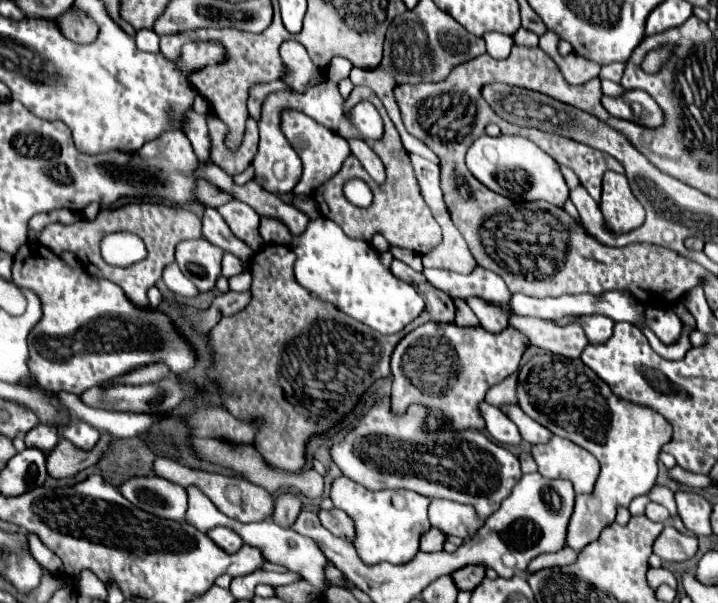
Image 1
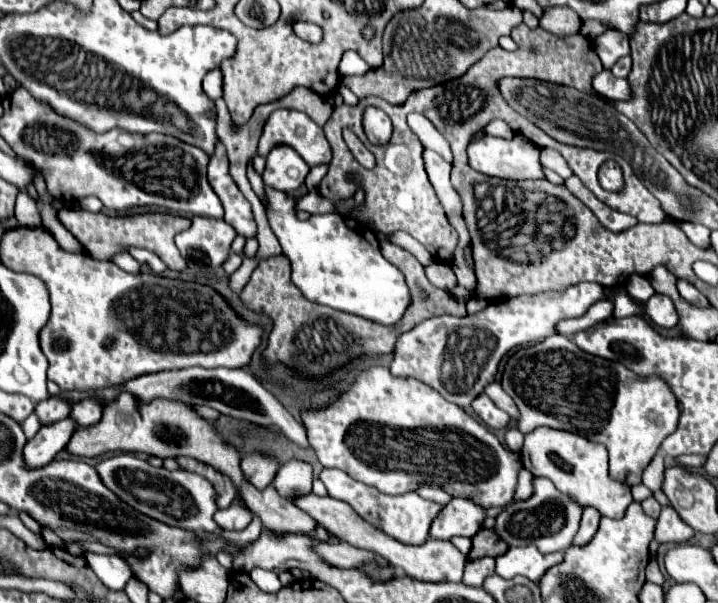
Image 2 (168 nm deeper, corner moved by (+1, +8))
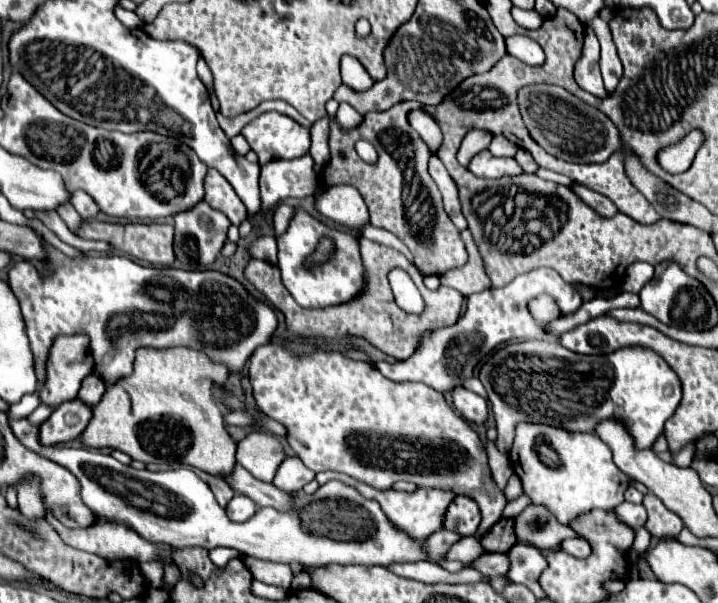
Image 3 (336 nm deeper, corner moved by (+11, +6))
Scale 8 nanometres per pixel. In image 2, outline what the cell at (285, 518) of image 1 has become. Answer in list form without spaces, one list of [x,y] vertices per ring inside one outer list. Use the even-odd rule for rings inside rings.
[[[291,459],[283,467],[279,467],[279,471],[273,479],[273,487],[277,489],[277,493],[281,497],[297,499],[297,497],[311,493],[311,481],[313,481],[311,465]]]

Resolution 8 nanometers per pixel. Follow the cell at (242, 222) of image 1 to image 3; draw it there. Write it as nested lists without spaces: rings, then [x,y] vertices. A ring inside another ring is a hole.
[[[217,169],[207,171],[205,199],[215,209],[223,211],[233,225],[239,225],[243,219],[247,219],[247,209],[243,201],[237,197],[237,193],[233,193],[233,187],[225,177],[221,177],[221,173],[217,173]]]

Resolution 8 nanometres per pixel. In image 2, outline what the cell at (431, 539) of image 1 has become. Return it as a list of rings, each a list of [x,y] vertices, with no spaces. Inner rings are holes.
[[[451,499],[451,503],[435,517],[429,535],[435,539],[451,539],[455,535],[473,537],[479,531],[485,511],[469,499]]]

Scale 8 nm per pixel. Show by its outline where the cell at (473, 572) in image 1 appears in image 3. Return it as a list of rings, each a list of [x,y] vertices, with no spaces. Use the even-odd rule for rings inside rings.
[[[501,519],[489,533],[487,537],[481,537],[481,543],[485,545],[485,549],[491,551],[499,551],[499,553],[507,553],[515,543],[515,521],[513,519]]]

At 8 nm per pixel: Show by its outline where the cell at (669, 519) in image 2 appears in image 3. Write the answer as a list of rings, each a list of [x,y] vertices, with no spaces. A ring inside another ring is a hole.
[[[647,493],[643,497],[643,505],[649,513],[649,519],[645,523],[645,527],[649,529],[649,533],[657,539],[663,537],[675,537],[681,529],[683,529],[683,521],[679,515],[675,515],[673,511],[669,511],[653,493]]]

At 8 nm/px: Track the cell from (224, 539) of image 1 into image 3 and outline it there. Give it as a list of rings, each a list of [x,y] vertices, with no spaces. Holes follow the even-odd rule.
[[[235,495],[227,505],[227,513],[231,521],[247,521],[257,513],[257,503],[245,495]]]

